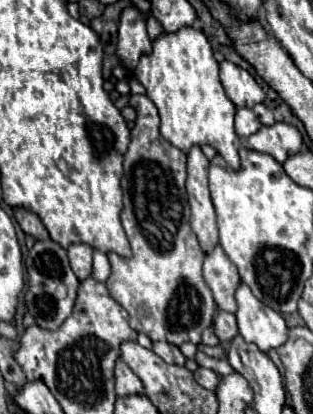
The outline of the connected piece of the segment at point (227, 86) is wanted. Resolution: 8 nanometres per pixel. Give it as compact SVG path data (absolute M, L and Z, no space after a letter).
M223 61L219 65L221 69L221 83L227 93L227 97L237 105L237 107L255 107L257 103L263 103L265 91L261 85L253 79L253 75L239 65L231 61Z

